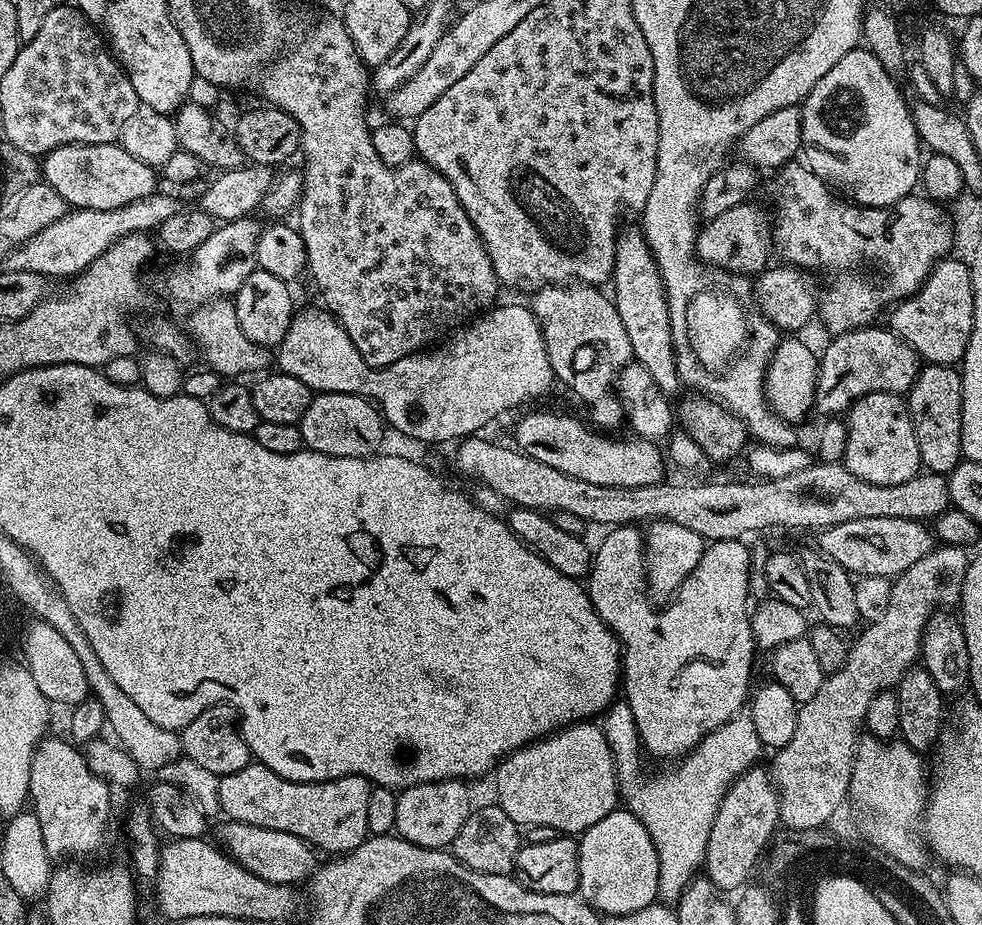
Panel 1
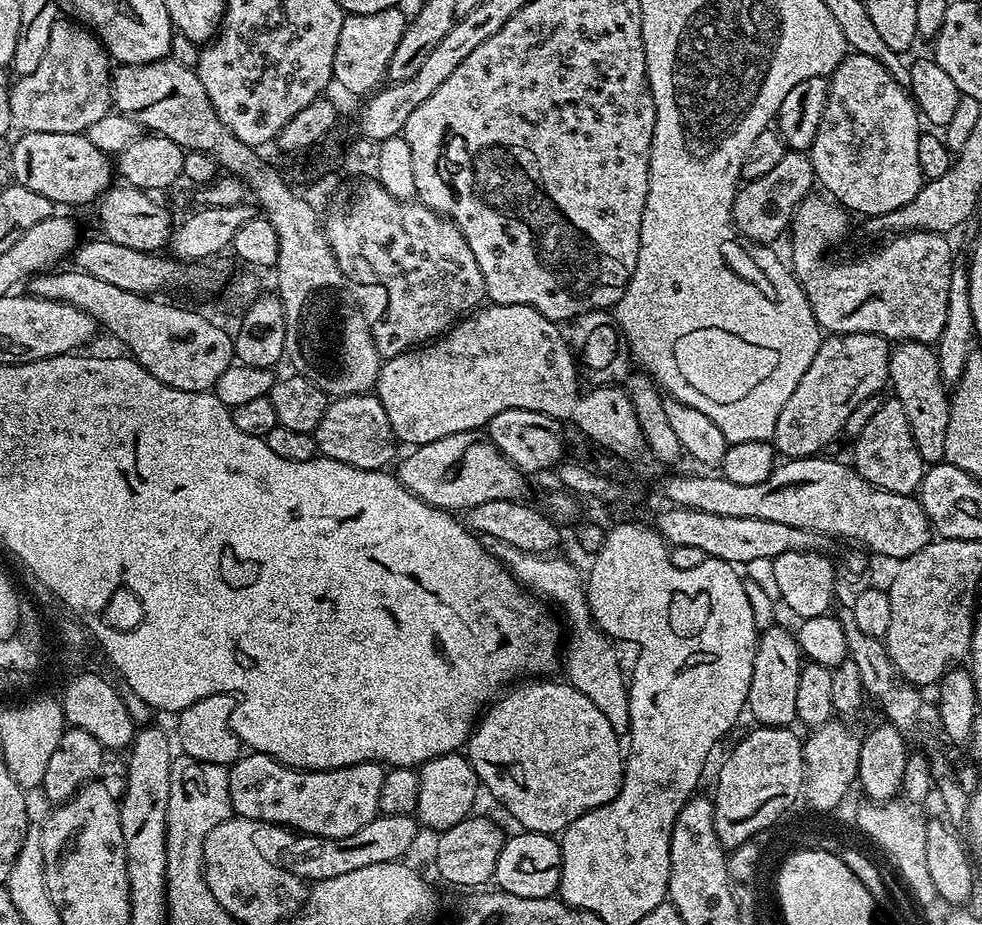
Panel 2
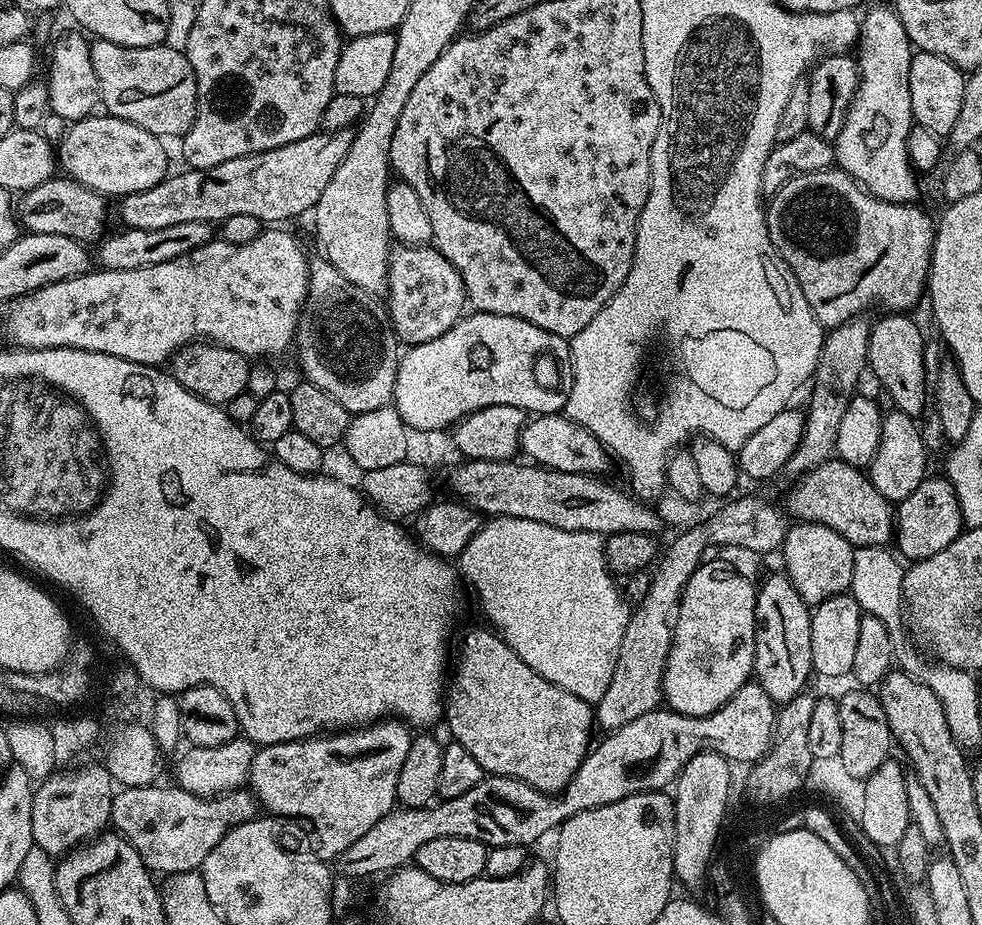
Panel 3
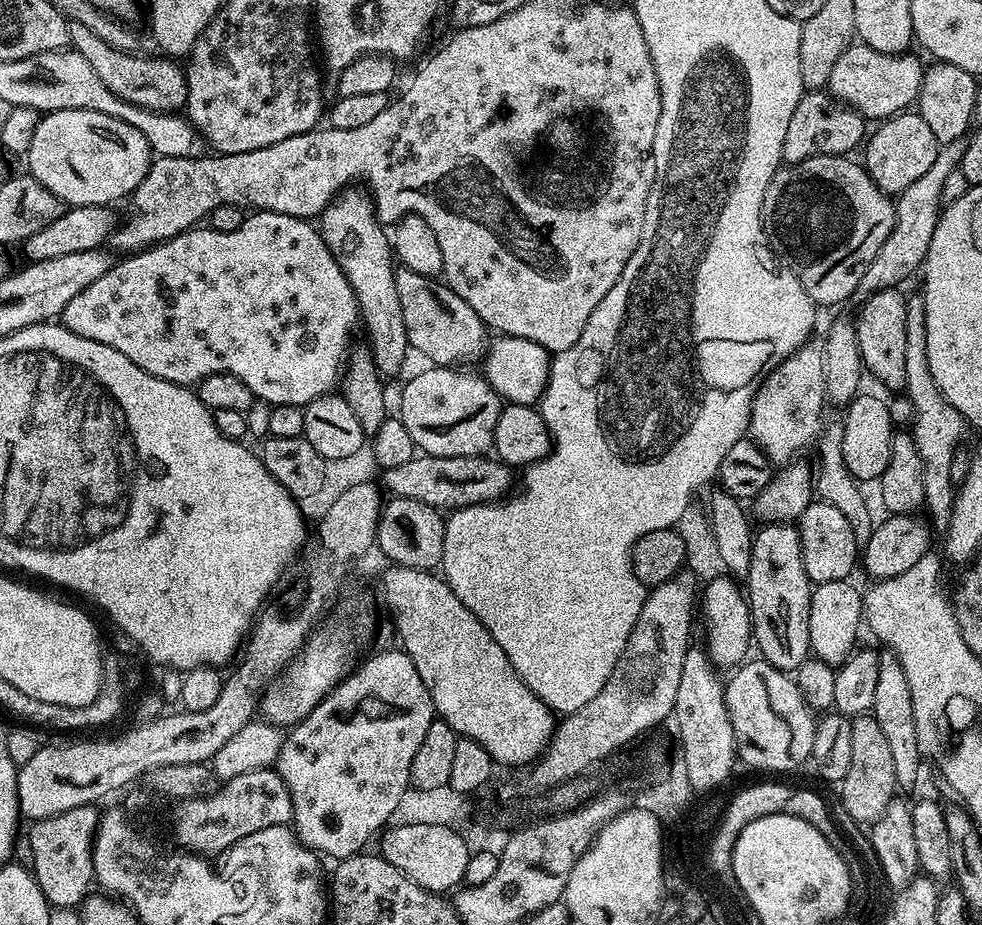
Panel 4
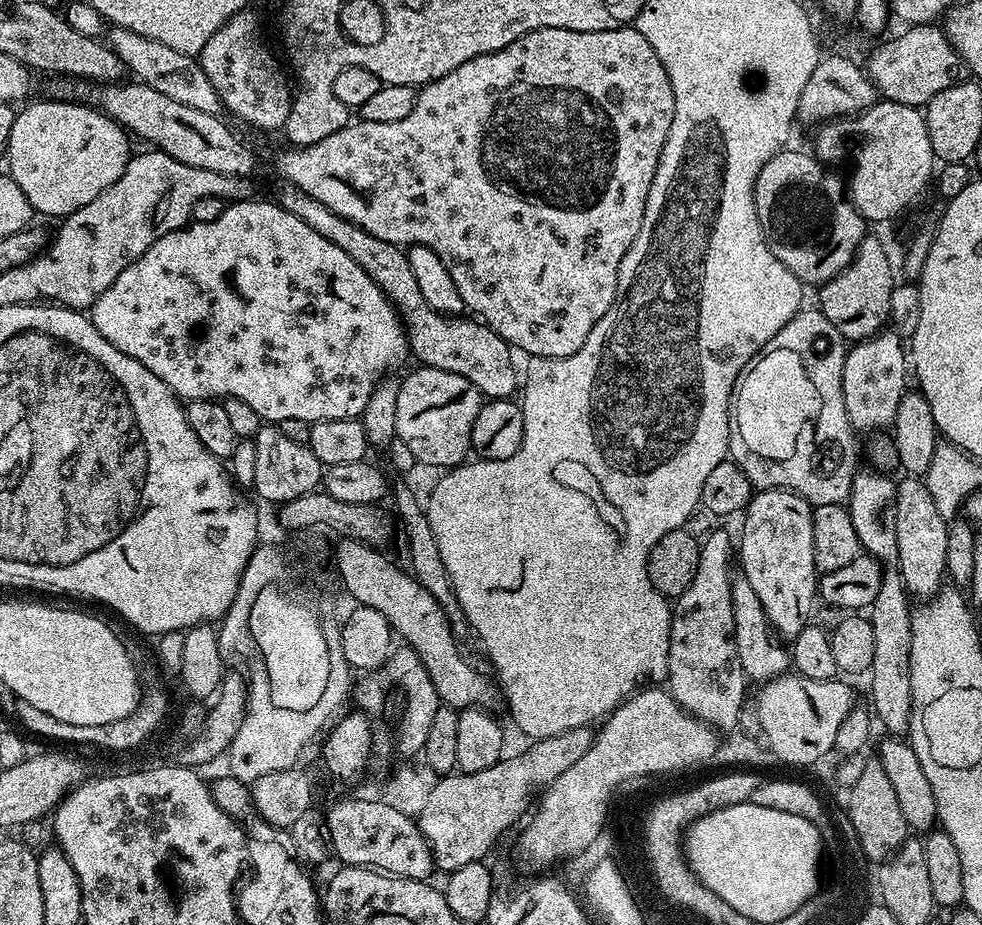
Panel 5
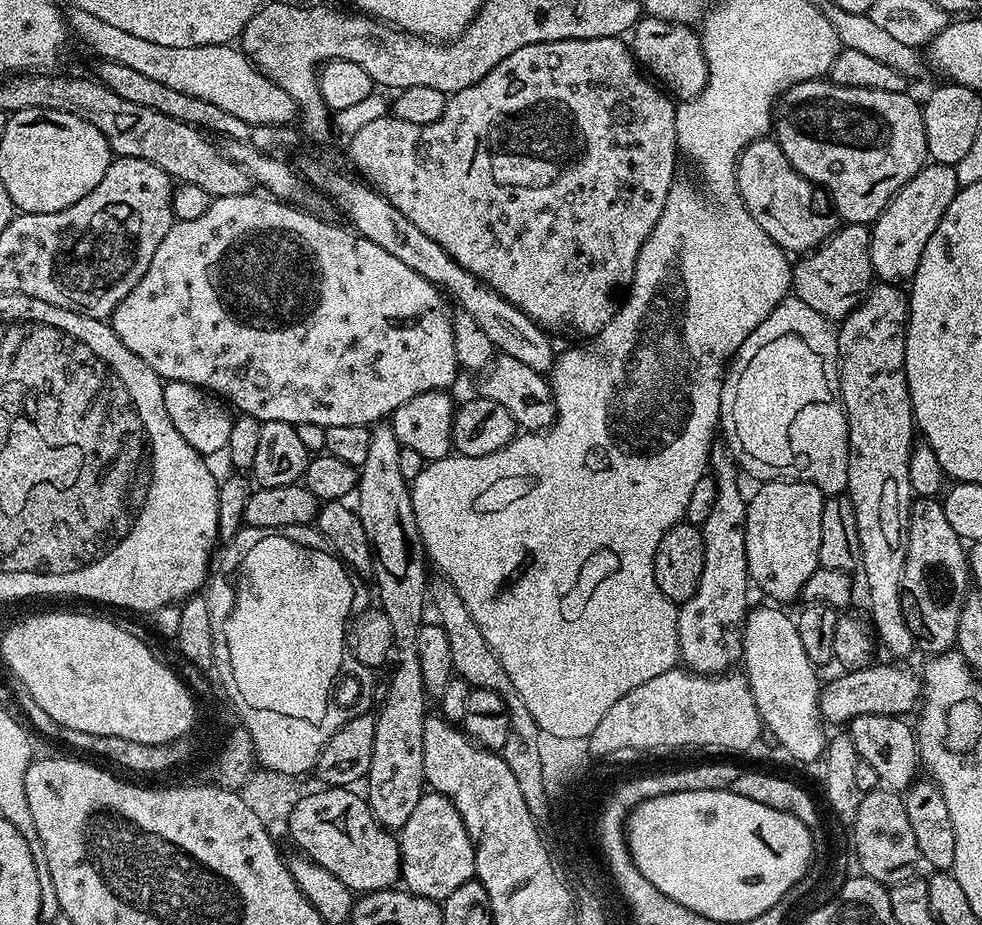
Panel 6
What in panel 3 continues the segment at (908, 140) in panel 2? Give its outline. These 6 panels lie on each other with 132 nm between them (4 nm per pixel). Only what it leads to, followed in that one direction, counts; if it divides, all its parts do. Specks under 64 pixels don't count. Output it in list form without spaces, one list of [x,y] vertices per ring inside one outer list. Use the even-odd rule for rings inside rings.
[[[887,3],[876,4],[862,16],[860,38],[854,48],[856,67],[860,69],[860,86],[852,98],[852,105],[848,107],[842,130],[834,141],[834,160],[841,170],[853,176],[870,194],[895,204],[911,204],[920,192],[916,185],[918,173],[912,167],[908,153],[910,130],[914,127],[910,106],[910,62],[913,51],[913,44],[892,6]]]

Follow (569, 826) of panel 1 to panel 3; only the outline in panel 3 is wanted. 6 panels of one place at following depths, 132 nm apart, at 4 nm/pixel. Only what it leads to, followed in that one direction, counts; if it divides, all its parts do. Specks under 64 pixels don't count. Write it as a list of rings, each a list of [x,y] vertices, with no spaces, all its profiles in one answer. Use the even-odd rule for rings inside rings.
[[[484,628],[470,629],[460,640],[460,653],[454,656],[456,669],[453,672],[451,669],[446,684],[443,715],[452,731],[451,739],[466,746],[485,773],[518,778],[543,792],[558,793],[571,782],[590,751],[594,729],[593,705],[570,694],[570,690],[562,690],[562,686],[554,686],[554,682],[546,682],[546,678],[530,670],[530,666],[526,666],[526,662],[522,662],[522,658],[518,658],[518,654],[514,654],[514,650],[510,650],[508,643],[501,640],[495,631]]]

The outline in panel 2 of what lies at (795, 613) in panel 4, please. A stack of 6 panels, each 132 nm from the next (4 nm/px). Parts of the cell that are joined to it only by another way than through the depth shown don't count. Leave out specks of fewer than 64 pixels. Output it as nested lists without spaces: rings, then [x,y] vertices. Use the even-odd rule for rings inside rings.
[[[768,628],[759,633],[754,658],[754,674],[750,678],[747,711],[757,725],[765,728],[787,728],[797,723],[795,706],[802,669],[801,647],[795,635],[784,628]]]

